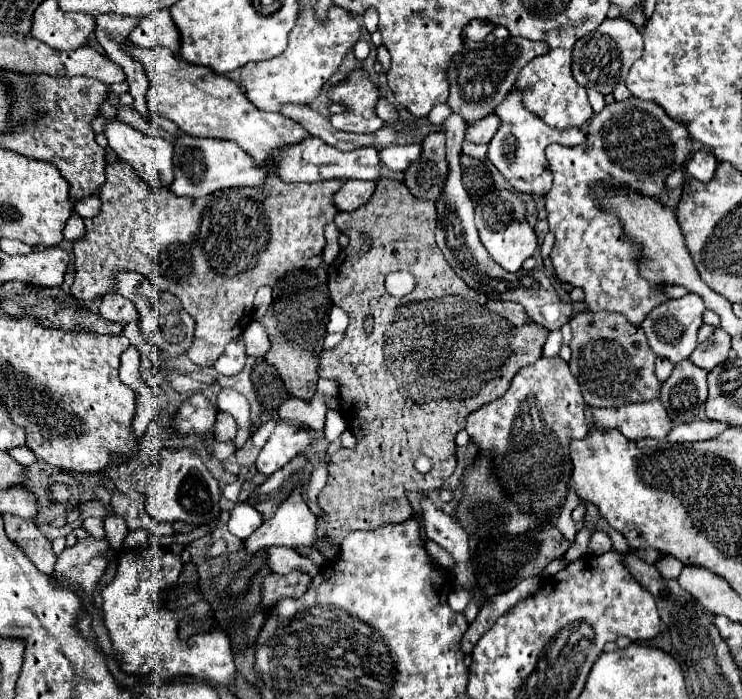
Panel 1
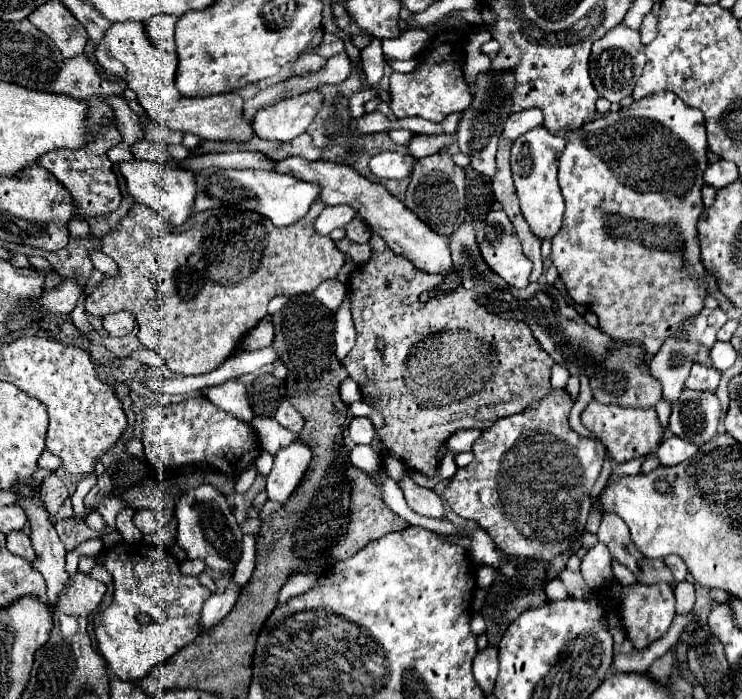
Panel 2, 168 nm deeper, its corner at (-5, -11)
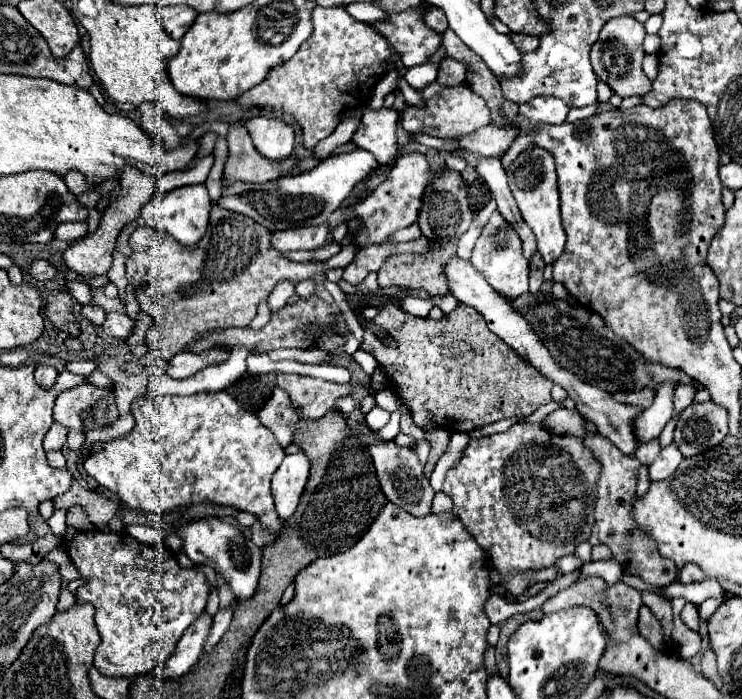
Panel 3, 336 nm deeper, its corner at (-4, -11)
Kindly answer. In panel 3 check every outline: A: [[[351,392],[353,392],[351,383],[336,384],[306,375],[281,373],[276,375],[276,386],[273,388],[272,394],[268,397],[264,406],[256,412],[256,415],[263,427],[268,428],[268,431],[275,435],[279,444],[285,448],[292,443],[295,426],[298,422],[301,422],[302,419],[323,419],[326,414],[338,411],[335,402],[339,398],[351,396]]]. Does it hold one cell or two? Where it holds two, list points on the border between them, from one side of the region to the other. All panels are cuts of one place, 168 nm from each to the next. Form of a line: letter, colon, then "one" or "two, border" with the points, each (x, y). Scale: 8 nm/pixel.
A: two, border (276, 385), (286, 392), (290, 405), (301, 419)

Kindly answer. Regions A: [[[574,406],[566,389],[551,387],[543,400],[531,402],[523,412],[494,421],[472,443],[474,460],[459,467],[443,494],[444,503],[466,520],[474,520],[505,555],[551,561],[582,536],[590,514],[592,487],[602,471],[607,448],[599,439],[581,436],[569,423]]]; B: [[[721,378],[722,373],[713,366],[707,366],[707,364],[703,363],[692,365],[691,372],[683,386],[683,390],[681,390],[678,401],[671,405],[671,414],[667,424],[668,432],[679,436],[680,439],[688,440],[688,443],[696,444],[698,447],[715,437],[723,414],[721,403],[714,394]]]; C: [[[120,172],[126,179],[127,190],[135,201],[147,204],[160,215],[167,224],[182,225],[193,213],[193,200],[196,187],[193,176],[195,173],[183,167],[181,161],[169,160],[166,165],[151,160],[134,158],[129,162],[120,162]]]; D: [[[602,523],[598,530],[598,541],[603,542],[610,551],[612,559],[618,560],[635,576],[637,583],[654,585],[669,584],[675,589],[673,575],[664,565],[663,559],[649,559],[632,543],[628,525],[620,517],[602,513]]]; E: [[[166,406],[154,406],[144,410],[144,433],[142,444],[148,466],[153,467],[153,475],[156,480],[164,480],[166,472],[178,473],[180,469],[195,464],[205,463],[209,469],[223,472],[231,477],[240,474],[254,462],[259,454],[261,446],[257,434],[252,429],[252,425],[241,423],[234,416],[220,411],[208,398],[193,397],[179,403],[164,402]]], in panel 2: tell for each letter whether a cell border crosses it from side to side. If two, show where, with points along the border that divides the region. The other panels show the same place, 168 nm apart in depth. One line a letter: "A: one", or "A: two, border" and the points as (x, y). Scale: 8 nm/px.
A: one
B: two, border (683, 388), (709, 390), (713, 393)
C: one
D: one
E: one

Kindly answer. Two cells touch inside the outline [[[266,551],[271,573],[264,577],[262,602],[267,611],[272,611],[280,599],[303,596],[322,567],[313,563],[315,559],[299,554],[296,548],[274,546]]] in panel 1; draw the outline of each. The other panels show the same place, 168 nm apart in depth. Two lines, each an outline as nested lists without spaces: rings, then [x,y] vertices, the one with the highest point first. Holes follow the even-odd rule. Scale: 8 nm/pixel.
[[[274,546],[266,548],[268,553],[267,563],[272,573],[288,575],[293,571],[302,571],[309,577],[314,578],[321,565],[315,565],[315,559],[308,558],[296,551],[296,548]]]
[[[293,571],[288,575],[270,573],[262,584],[262,602],[267,611],[272,611],[277,601],[285,598],[299,599],[308,591],[312,578],[302,571]]]

